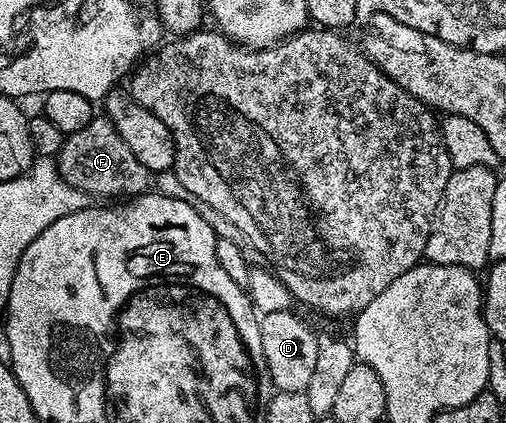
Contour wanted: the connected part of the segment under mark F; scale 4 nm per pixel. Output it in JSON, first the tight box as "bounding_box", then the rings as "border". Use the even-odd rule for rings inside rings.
{"bounding_box":[57,116,153,200],"border":[[[106,116],[91,118],[81,132],[66,135],[57,155],[57,165],[60,176],[88,196],[104,194],[107,200],[123,200],[128,196],[148,193],[153,186],[152,171],[147,170],[137,156],[133,156],[129,144],[121,140],[121,132],[117,132]]]}

